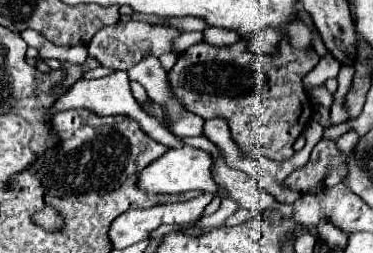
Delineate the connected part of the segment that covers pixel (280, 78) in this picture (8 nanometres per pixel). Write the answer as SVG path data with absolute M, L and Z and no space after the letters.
M281 38L277 52L267 56L259 56L251 52L247 48L247 40L239 40L231 46L211 46L207 42L199 42L179 54L175 66L169 70L169 82L173 86L175 96L191 112L201 114L205 120L217 116L225 118L231 128L233 140L241 148L243 156L271 158L277 162L285 162L295 154L293 144L297 136L305 130L307 122L311 120L311 100L301 80L317 62L319 62L319 54L313 48L297 50L289 44L287 38Z

